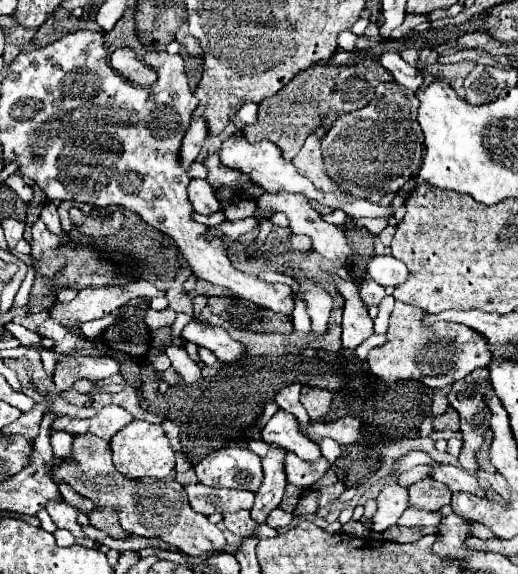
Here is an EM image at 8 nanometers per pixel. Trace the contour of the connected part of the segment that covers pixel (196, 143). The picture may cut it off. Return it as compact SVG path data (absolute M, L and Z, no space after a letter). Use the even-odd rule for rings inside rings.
M192 120L190 128L186 130L182 144L180 144L180 162L184 162L184 168L188 168L192 162L196 162L206 136L208 136L206 124L202 120Z

